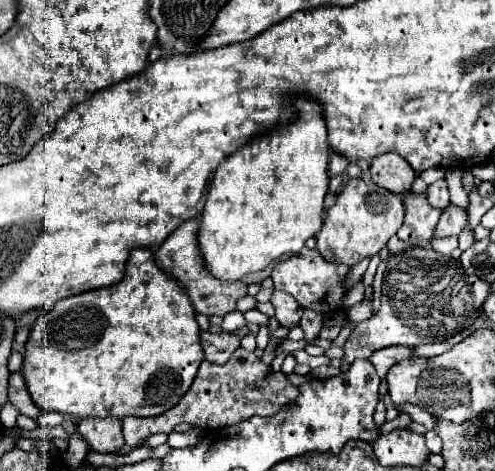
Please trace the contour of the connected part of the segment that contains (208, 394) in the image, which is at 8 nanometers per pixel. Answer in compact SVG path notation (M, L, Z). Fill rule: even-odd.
M238 347L226 365L214 365L204 359L190 391L186 391L174 409L162 413L162 417L150 417L150 421L126 417L126 421L122 421L124 441L128 447L136 447L154 433L172 433L180 423L220 429L246 421L254 415L274 415L278 409L282 409L282 405L286 405L286 401L294 399L294 393L298 393L298 387L288 383L282 373L270 371L268 365L264 365L254 353Z

